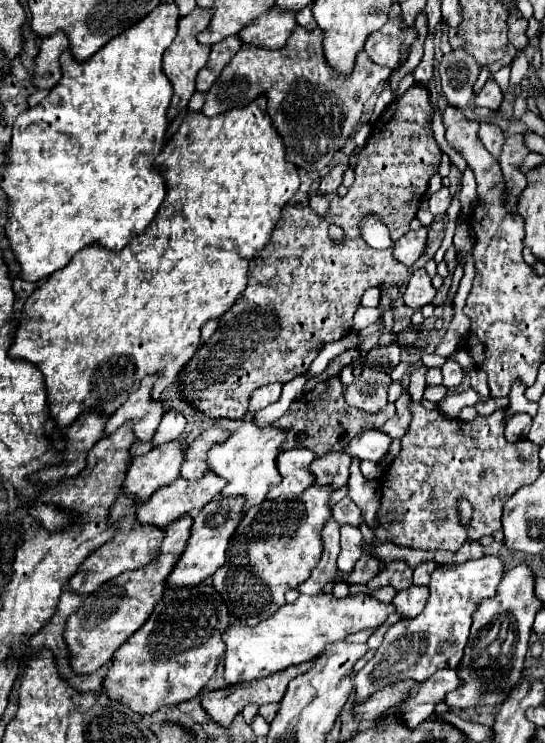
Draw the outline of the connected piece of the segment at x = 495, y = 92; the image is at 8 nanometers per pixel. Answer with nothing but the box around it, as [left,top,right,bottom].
[475,79,501,109]

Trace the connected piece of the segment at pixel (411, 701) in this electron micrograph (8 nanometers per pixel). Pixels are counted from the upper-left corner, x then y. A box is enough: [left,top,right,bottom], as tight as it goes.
[389,667,463,727]

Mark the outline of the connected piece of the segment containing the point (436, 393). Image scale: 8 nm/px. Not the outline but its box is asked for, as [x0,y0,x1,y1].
[425,385,447,403]

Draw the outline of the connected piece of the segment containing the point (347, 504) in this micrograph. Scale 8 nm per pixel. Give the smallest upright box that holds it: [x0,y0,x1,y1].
[333,497,361,527]

